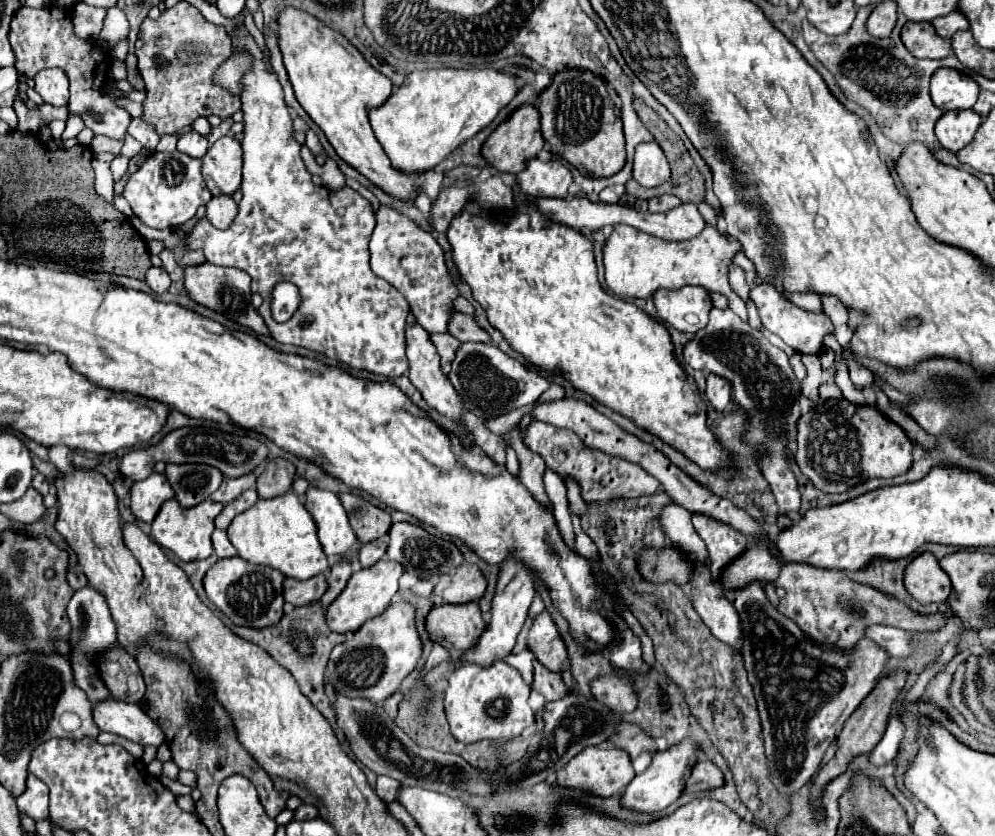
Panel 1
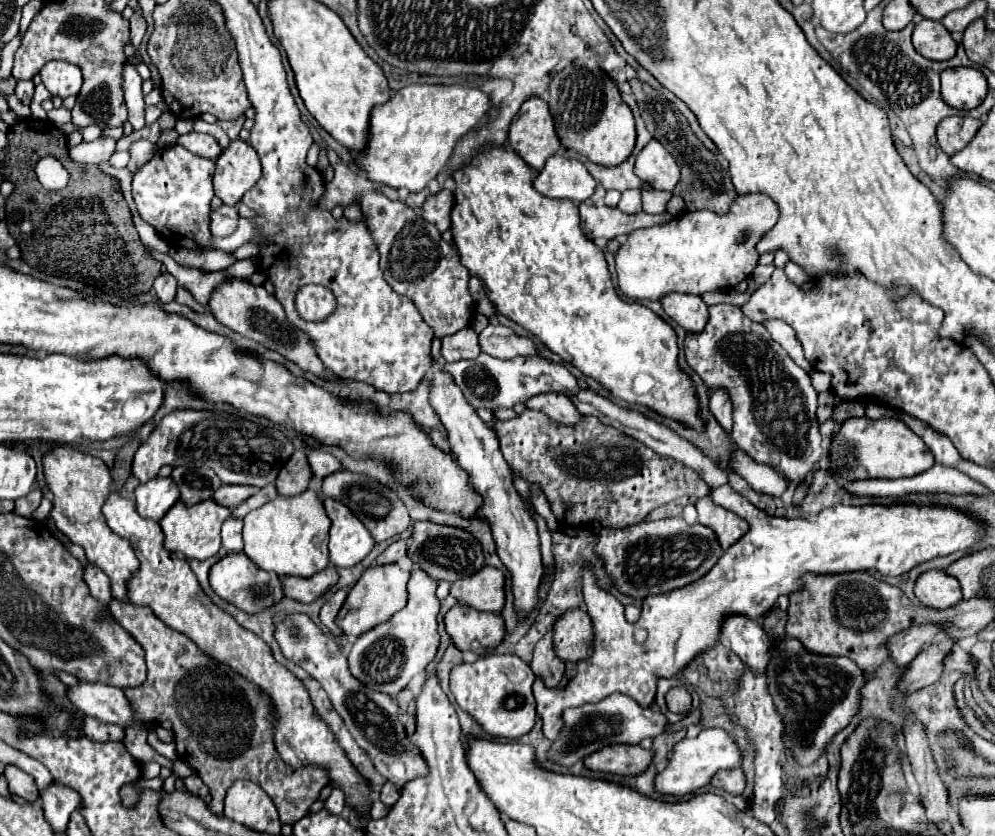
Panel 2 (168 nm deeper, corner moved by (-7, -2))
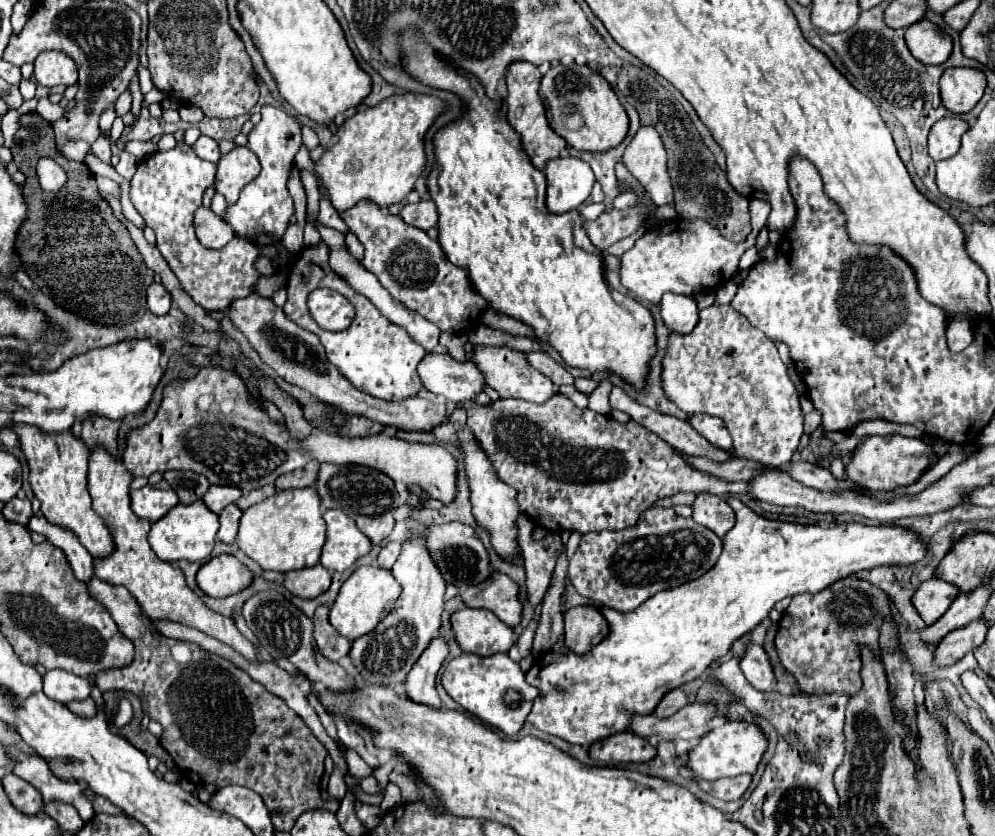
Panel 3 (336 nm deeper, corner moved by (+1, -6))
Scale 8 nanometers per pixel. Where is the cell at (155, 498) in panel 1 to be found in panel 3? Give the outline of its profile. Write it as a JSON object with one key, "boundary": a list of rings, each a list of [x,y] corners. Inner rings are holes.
{"boundary":[[[164,479],[158,485],[146,485],[138,491],[132,491],[130,497],[132,497],[132,511],[140,519],[148,519],[150,523],[162,519],[178,503],[176,493]]]}

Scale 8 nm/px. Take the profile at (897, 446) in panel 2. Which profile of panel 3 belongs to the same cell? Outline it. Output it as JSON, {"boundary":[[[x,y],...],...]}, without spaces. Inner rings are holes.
{"boundary":[[[866,435],[854,449],[850,463],[846,465],[846,475],[850,481],[866,487],[866,489],[882,489],[882,491],[892,491],[902,485],[910,485],[920,479],[920,475],[932,467],[938,461],[936,453],[932,447],[928,447],[924,441],[914,439],[914,437],[904,437],[904,435]]]}

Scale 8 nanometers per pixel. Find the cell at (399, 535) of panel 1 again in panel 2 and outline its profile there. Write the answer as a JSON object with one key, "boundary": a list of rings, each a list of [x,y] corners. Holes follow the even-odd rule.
{"boundary":[[[430,521],[414,523],[408,557],[414,561],[414,565],[428,571],[428,575],[432,575],[432,579],[436,579],[436,581],[444,579],[450,583],[472,577],[476,571],[480,571],[484,567],[482,545],[468,531],[458,529],[458,527],[448,527],[448,525],[436,525]]]}

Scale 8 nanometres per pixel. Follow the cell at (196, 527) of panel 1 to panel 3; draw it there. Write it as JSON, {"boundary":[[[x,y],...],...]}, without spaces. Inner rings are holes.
{"boundary":[[[198,499],[196,503],[190,503],[190,505],[178,503],[160,521],[152,523],[148,541],[154,553],[158,555],[158,559],[162,561],[170,561],[170,563],[176,563],[182,559],[184,561],[204,561],[212,553],[216,531],[218,531],[218,515],[208,511],[204,501]]]}

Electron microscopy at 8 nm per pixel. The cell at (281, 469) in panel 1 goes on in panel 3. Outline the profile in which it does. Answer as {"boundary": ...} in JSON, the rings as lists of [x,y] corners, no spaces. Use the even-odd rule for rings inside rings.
{"boundary":[[[310,461],[306,467],[290,471],[280,475],[280,479],[276,479],[276,491],[288,491],[288,489],[302,489],[302,487],[310,487],[316,483],[318,477],[318,461]]]}

